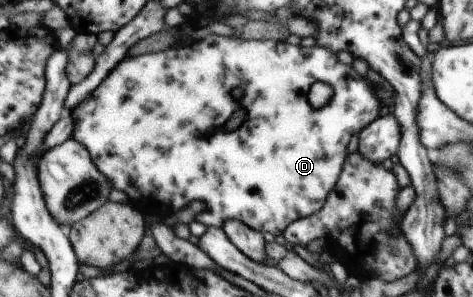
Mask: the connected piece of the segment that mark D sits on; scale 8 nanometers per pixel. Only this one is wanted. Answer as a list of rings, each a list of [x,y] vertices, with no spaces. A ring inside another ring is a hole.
[[[210,34],[201,40],[195,41],[192,45],[183,46],[183,48],[169,47],[163,52],[123,58],[98,87],[83,102],[79,102],[79,106],[71,110],[70,115],[75,121],[72,139],[85,146],[89,151],[93,164],[97,166],[97,170],[109,180],[109,184],[115,190],[125,192],[127,198],[129,198],[129,205],[135,211],[139,211],[144,217],[157,216],[157,218],[164,219],[169,214],[174,214],[187,208],[193,200],[201,200],[201,202],[205,202],[207,210],[197,214],[194,220],[204,224],[206,227],[215,226],[215,228],[222,228],[222,224],[227,218],[235,218],[239,222],[247,224],[253,230],[262,233],[269,232],[269,234],[279,236],[279,234],[283,234],[285,228],[292,222],[313,215],[321,210],[329,196],[329,192],[335,188],[341,170],[343,170],[343,165],[348,155],[347,145],[349,140],[351,140],[351,136],[363,130],[379,117],[381,104],[379,104],[375,93],[374,85],[366,77],[359,76],[352,66],[341,64],[337,55],[325,50],[325,48],[315,45],[312,47],[296,46],[289,44],[286,40],[243,40],[243,38]],[[317,81],[327,82],[333,88],[333,96],[331,96],[327,106],[315,110],[307,102],[307,92],[309,92],[312,83]],[[235,86],[243,86],[243,90],[245,90],[245,98],[241,98],[241,102],[237,102],[231,96],[231,92],[229,92]],[[221,106],[231,106],[231,112],[235,112],[239,106],[243,106],[247,110],[247,120],[241,124],[241,128],[237,128],[233,132],[227,132],[223,128],[223,124],[217,124],[217,114],[221,116],[221,112],[225,112],[225,110],[221,110]]]

